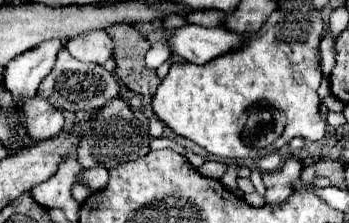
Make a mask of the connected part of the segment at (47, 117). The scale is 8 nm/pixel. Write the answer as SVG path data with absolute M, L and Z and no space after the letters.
M36 95L30 101L26 101L22 111L26 119L26 129L30 129L30 137L34 137L34 141L50 139L62 131L62 111L52 107L46 99Z

